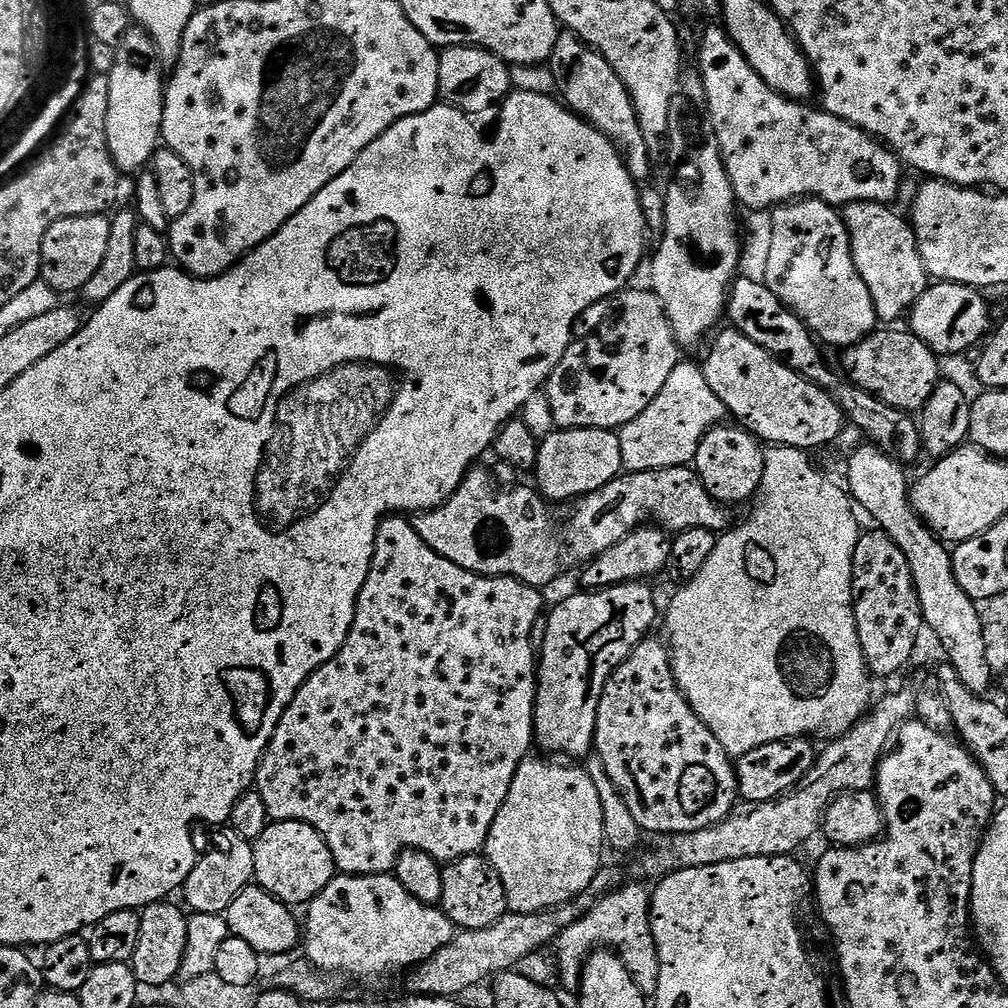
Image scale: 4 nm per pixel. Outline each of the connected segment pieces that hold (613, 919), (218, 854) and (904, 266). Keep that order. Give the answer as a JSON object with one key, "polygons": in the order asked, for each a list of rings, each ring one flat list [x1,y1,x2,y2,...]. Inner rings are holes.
{"polygons":[[[608,902,597,903,595,908,591,908,586,915,578,922,574,922,574,926,570,926,566,930,562,930,562,934,554,942,556,948,556,960,560,963,560,980,566,987,572,990,579,989,580,973,584,971,584,962,597,951,596,944,601,940,601,945,607,946,615,951,617,956,622,958,622,962,630,970,630,974,634,978,634,982,645,994,655,993,658,986,658,970,660,963,658,962,658,950,654,942,654,934,652,933,652,917,650,908,647,903,644,904,604,904]],[[231,830,217,832,220,833,212,840,213,848,197,859,194,870,190,870,190,878,186,878,182,889,182,897,184,896,185,900,183,903,192,912,227,913,230,902,234,902,234,898,238,898,238,894,242,894,242,890,249,887,254,880,254,854,251,843]],[[859,200,843,205,844,225,850,234,854,266,870,290,877,321,900,320,909,315,918,298,928,288,930,277,922,260,916,232,911,223,895,212,895,207]]]}

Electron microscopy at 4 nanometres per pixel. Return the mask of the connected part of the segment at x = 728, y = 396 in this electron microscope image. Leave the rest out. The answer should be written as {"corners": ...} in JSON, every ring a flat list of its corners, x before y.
{"corners":[[731,326,725,328,725,332,715,333,716,341,713,342,708,357,702,360,706,382,710,382,710,390,714,390,718,398,722,398,725,413,729,417,733,416,731,419,739,427,752,433,757,440,768,446,781,444,791,448,813,450,812,448,824,448,827,444,834,443,839,438,844,424,846,425,846,417,829,392,810,382,805,376,799,376,794,369,787,368,778,357,758,346,758,342,746,338]]}

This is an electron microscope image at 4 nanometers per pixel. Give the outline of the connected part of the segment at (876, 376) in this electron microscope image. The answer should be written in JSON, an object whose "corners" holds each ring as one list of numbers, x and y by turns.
{"corners":[[877,330,865,340,859,340,853,348,847,349,843,356,842,368,852,383,869,392,871,396,877,396,882,402,901,408,903,412,909,414,921,411,942,380,941,361,936,353,930,350,930,346,926,346,926,342,922,342,908,330,904,332]]}

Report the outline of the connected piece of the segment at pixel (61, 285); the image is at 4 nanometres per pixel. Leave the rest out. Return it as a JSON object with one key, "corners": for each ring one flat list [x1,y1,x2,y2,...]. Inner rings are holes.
{"corners":[[107,215,71,216,62,218,46,230,46,238,40,251,40,279,45,280,61,294,79,293,94,278,102,258,106,254,107,239,110,238,110,219]]}

